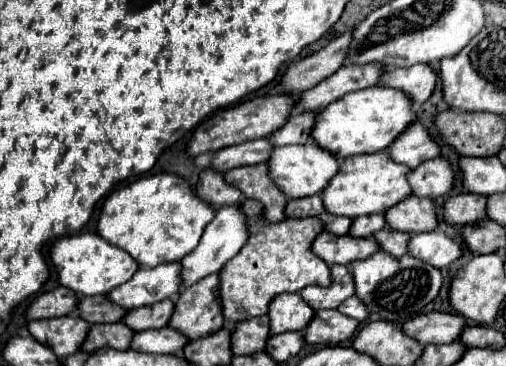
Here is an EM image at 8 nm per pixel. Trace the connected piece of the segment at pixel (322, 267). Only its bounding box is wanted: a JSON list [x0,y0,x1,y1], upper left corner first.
[219,198,331,324]

